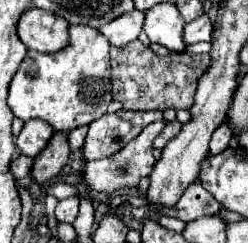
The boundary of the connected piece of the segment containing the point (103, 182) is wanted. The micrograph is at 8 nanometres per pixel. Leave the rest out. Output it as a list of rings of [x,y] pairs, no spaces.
[[[155,121],[151,125],[147,125],[125,149],[117,151],[117,155],[99,159],[99,161],[87,161],[85,169],[83,169],[83,177],[85,183],[101,193],[113,193],[121,187],[137,187],[139,181],[143,177],[147,177],[155,165],[155,157],[153,157],[153,139],[161,133],[161,129],[165,127],[165,121]]]

